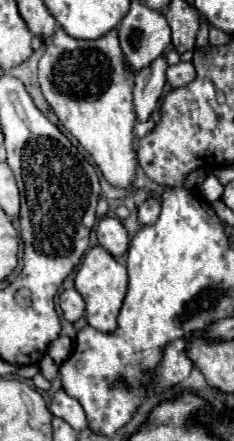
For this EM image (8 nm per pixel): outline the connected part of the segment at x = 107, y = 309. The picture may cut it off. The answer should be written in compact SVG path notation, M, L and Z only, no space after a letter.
M100 245L92 247L84 255L82 265L76 271L74 287L86 301L86 321L102 333L112 333L116 329L116 317L118 317L118 311L122 307L122 299L126 295L126 289L128 289L126 267L120 265L104 247L100 247Z

